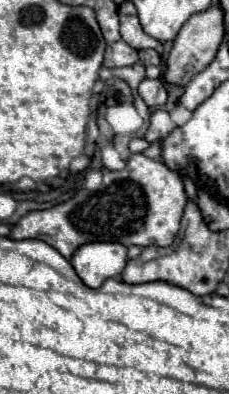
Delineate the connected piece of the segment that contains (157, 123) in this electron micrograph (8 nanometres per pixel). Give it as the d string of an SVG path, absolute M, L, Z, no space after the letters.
M155 110L151 114L151 126L145 132L145 140L147 142L161 142L165 136L169 136L171 130L175 130L177 124L171 120L169 112L165 110Z

